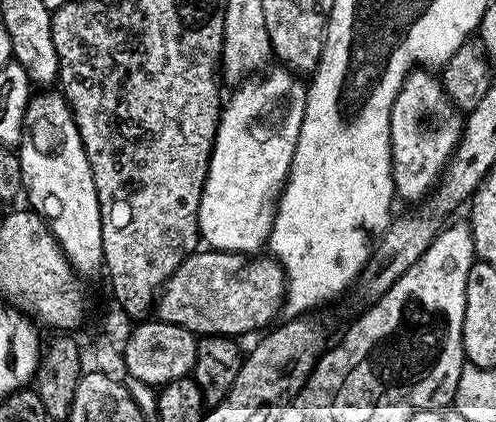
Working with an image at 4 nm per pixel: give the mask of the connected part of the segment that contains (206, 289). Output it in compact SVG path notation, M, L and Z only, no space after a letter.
M196 249L185 261L181 261L179 268L167 278L167 284L157 296L154 314L159 321L187 329L196 337L205 335L240 337L239 335L247 335L250 331L262 332L270 328L283 311L283 300L287 298L287 278L282 265L273 257L259 258L263 257L244 258L234 251Z

